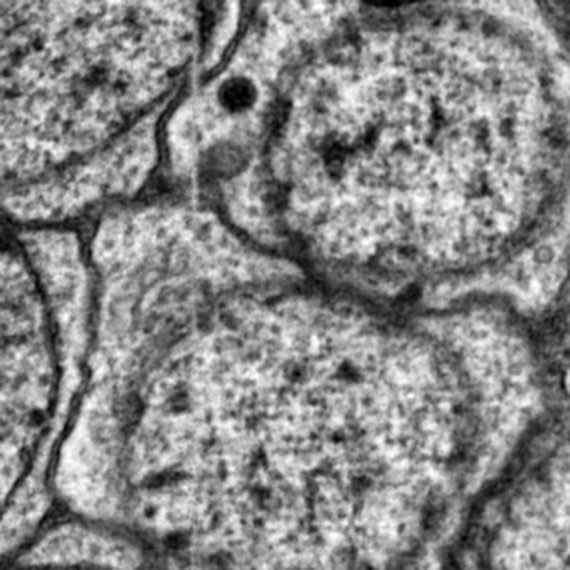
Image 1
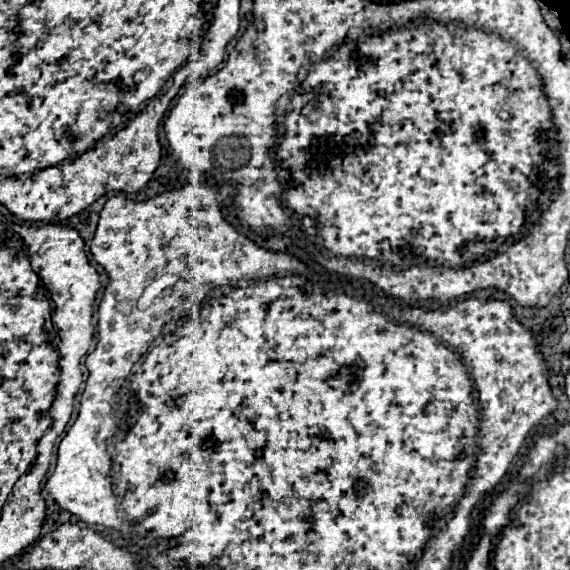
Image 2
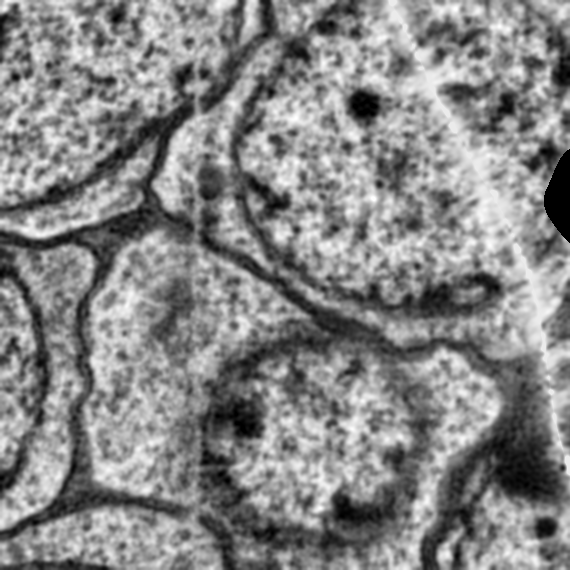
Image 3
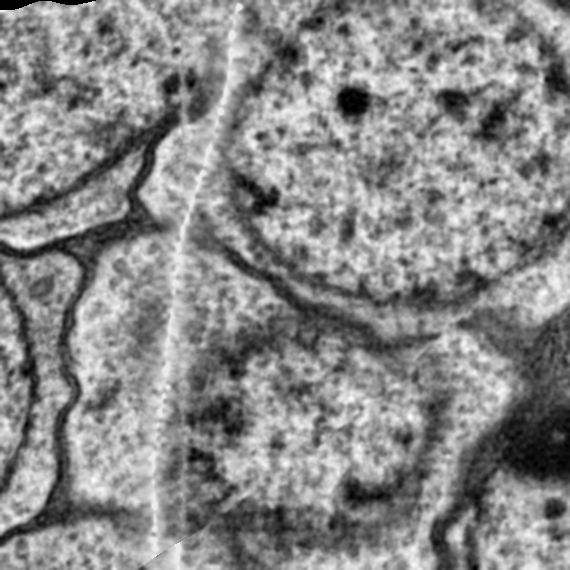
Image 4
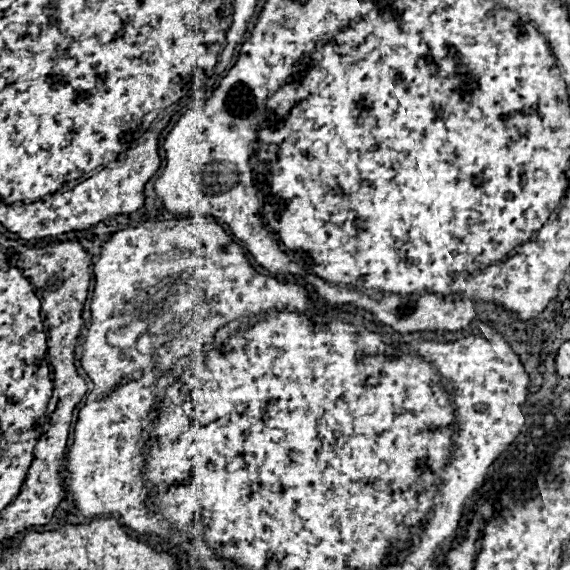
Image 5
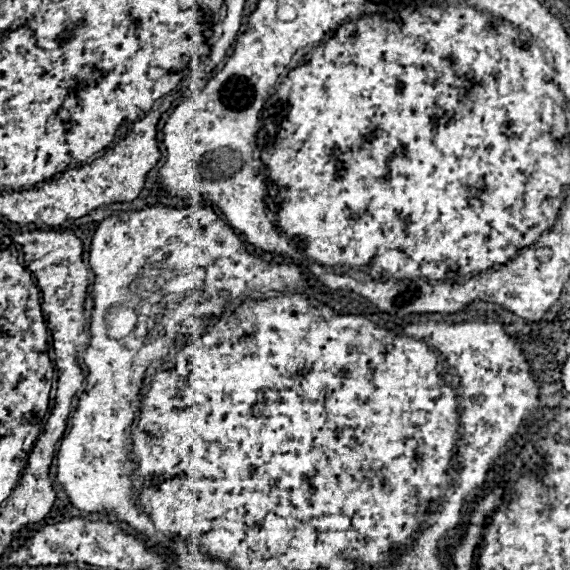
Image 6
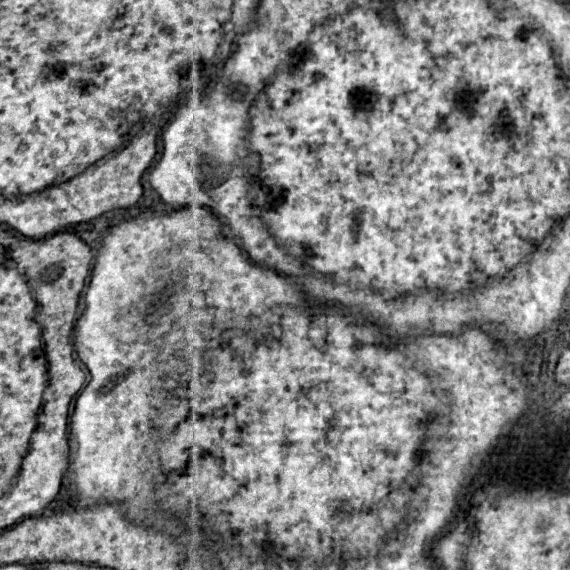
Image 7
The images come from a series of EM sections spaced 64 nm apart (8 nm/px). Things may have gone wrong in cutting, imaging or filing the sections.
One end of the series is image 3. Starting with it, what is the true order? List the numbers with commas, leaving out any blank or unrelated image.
3, 4, 7, 5, 6, 1, 2

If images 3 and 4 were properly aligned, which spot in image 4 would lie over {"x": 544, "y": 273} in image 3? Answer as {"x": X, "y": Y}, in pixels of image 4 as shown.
{"x": 560, "y": 262}

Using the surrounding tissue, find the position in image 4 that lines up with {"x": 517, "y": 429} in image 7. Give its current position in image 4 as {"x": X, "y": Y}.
{"x": 528, "y": 414}

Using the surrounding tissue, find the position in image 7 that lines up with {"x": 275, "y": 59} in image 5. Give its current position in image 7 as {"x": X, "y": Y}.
{"x": 272, "y": 50}

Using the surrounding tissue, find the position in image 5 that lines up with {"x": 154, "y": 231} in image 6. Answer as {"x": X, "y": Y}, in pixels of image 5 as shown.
{"x": 157, "y": 240}

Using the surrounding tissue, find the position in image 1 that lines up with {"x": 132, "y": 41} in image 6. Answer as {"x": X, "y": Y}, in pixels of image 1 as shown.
{"x": 132, "y": 41}

